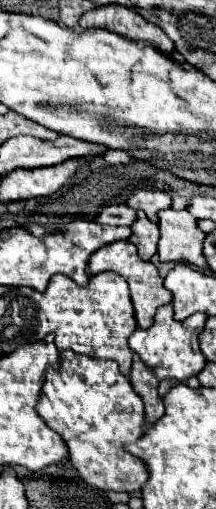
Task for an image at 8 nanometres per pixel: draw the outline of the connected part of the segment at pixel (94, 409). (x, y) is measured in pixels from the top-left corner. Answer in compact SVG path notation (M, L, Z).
M61 351L59 363L45 369L45 381L35 411L63 437L69 447L71 465L89 487L103 491L125 491L117 487L127 487L127 493L137 493L147 481L145 463L123 449L143 435L143 401L119 373L115 361Z

